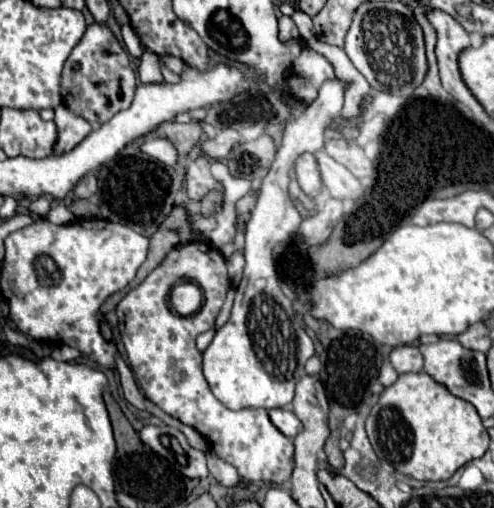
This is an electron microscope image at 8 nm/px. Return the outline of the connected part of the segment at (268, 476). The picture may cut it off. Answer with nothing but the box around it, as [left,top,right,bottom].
[117,242,293,484]

